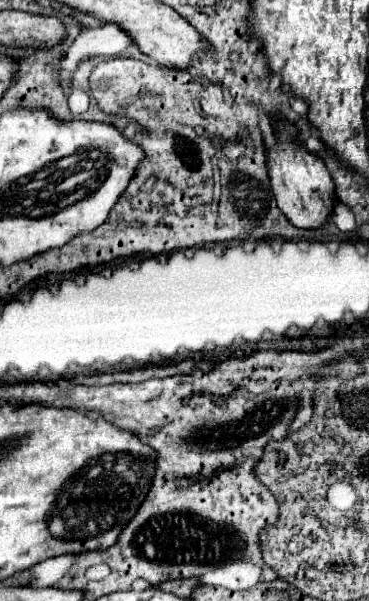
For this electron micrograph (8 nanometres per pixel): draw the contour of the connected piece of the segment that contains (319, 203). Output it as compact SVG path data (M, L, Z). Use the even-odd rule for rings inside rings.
M280 122L278 128L280 128L278 142L274 148L266 152L272 192L276 196L278 208L286 214L292 226L304 230L318 230L330 220L330 214L334 212L336 192L334 192L332 176L318 156L306 152L302 146L292 142L296 134L296 128L292 124Z

